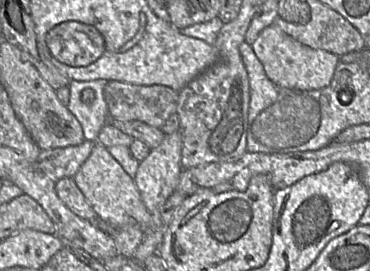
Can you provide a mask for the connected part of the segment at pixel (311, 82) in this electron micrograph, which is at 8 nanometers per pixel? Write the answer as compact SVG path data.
M275 25L264 28L252 43L252 49L264 67L267 77L285 88L321 89L332 80L339 56L303 45Z

